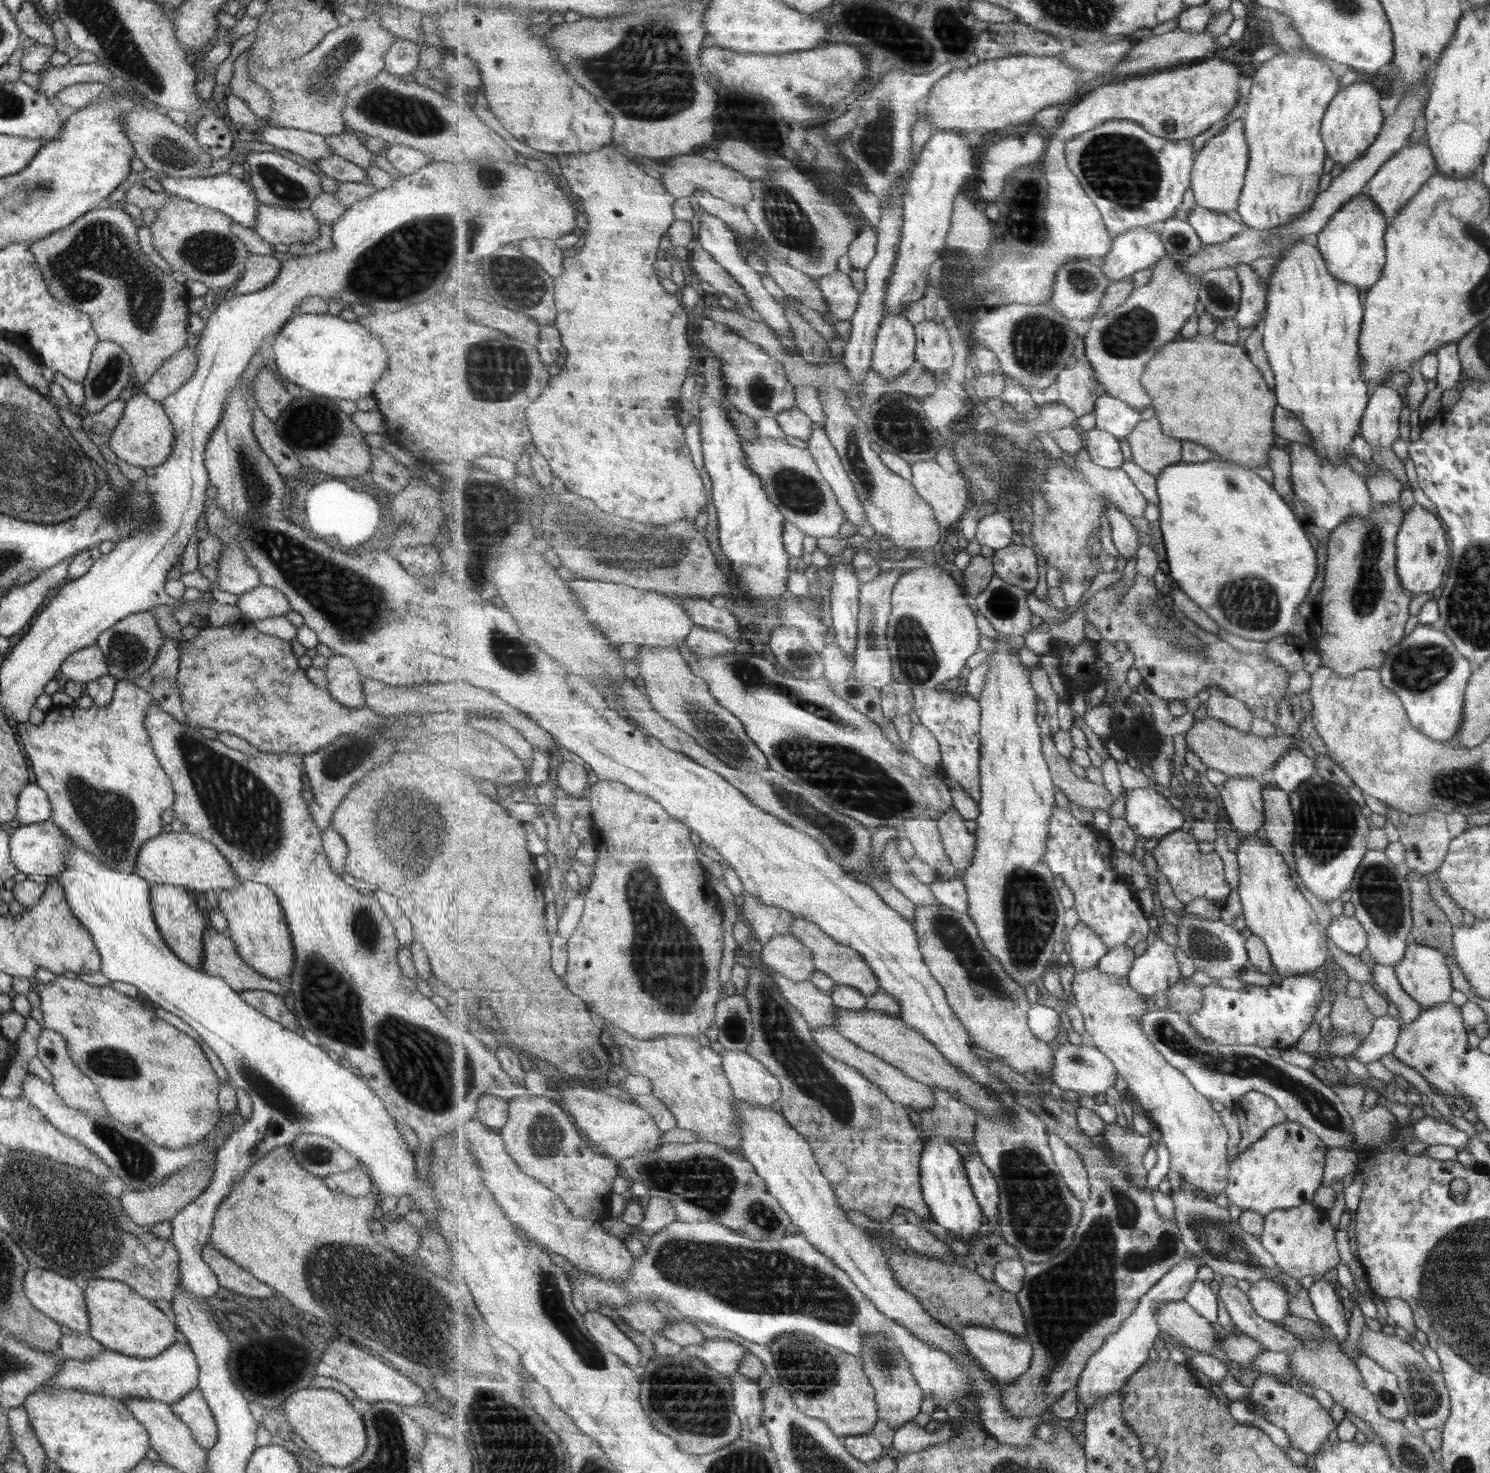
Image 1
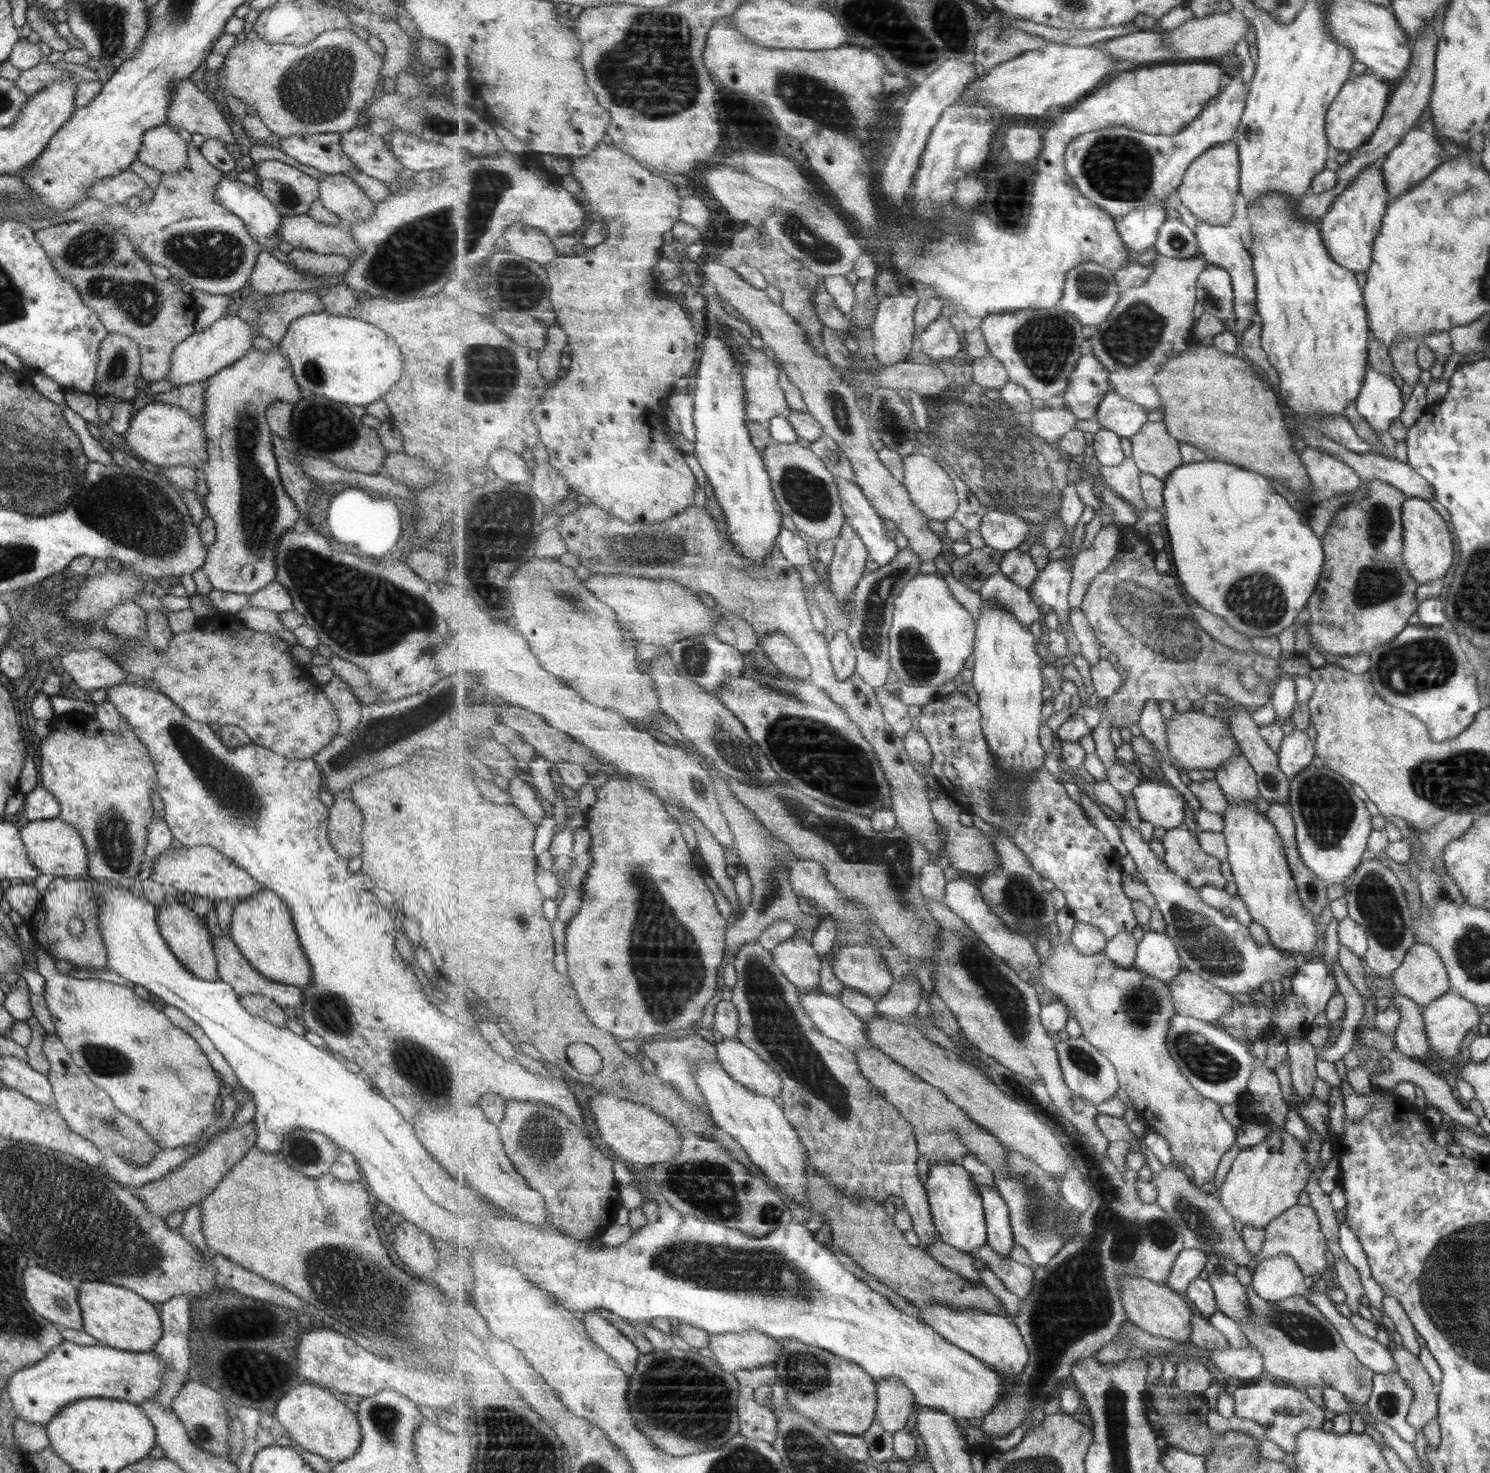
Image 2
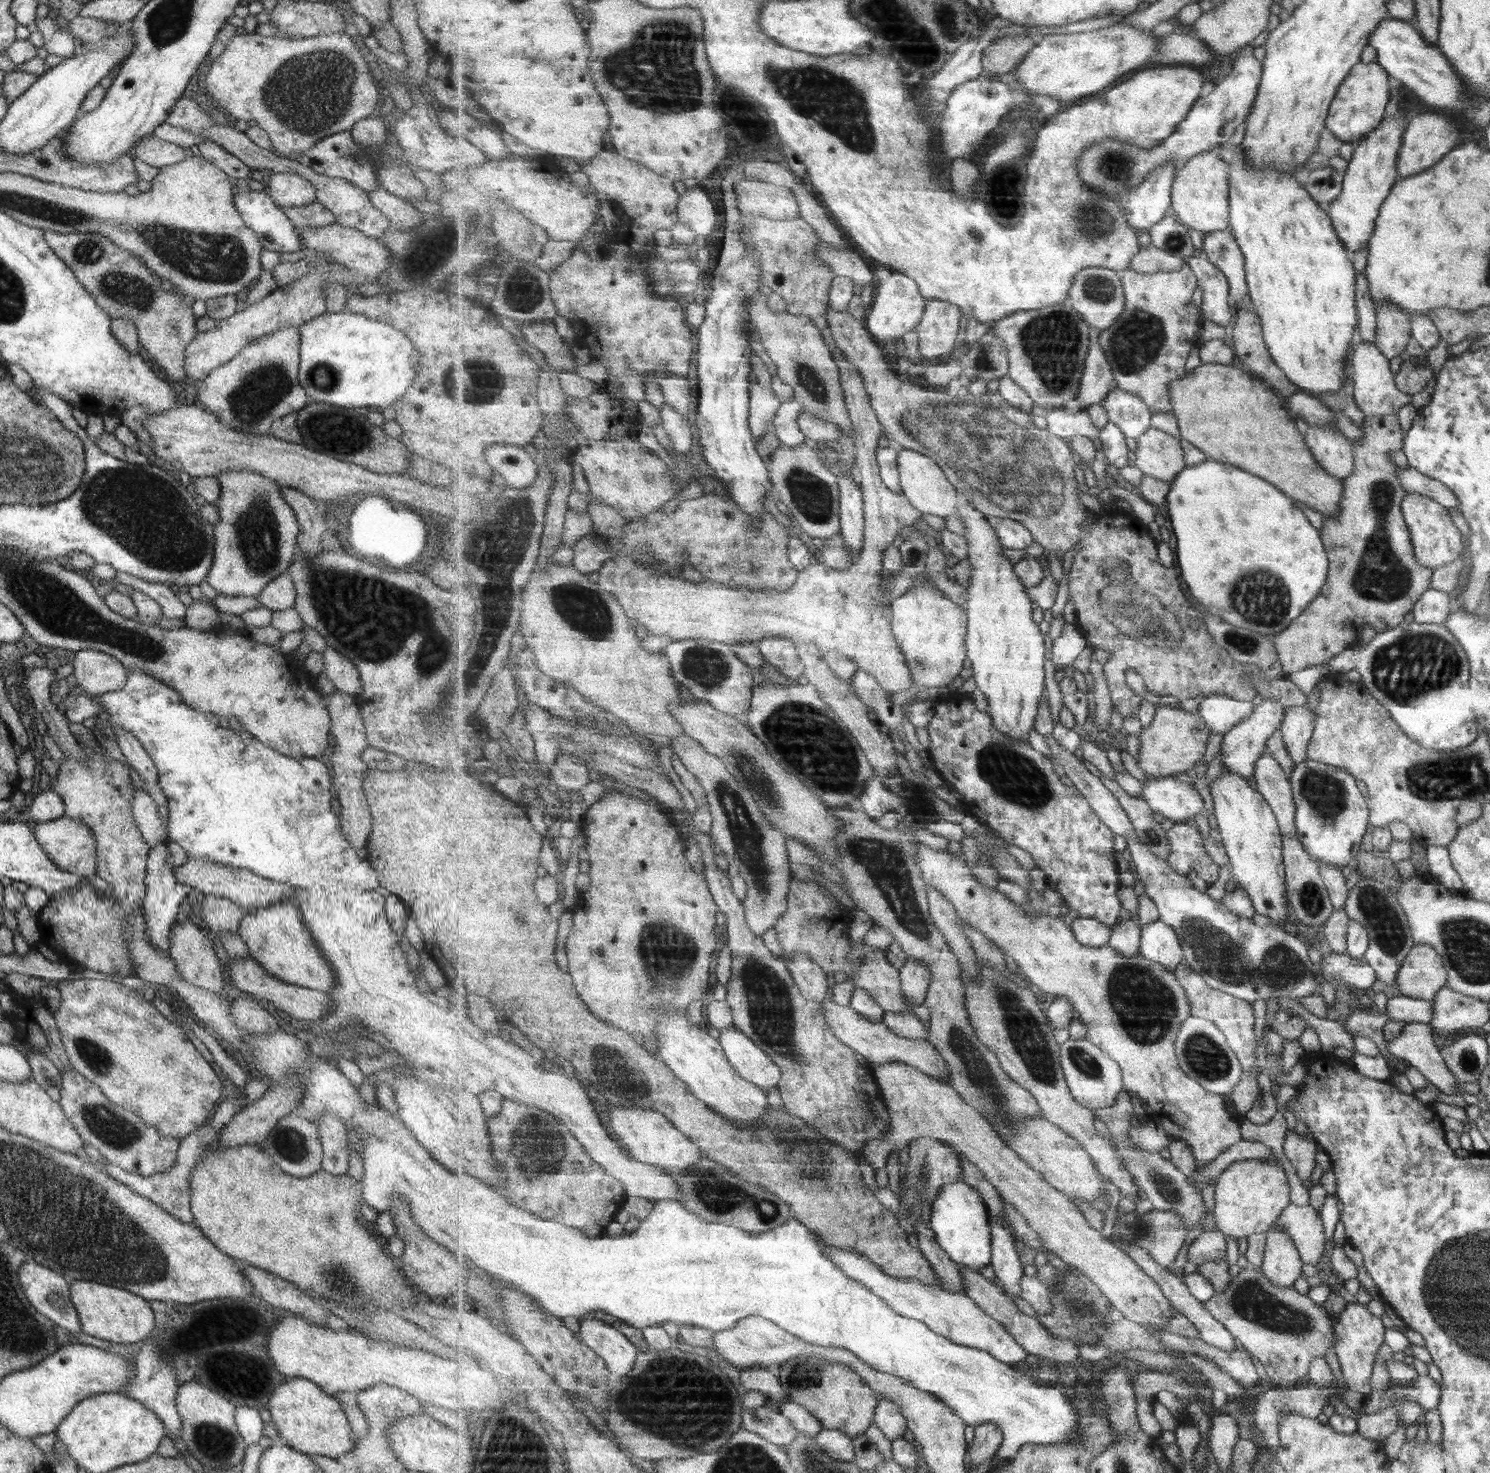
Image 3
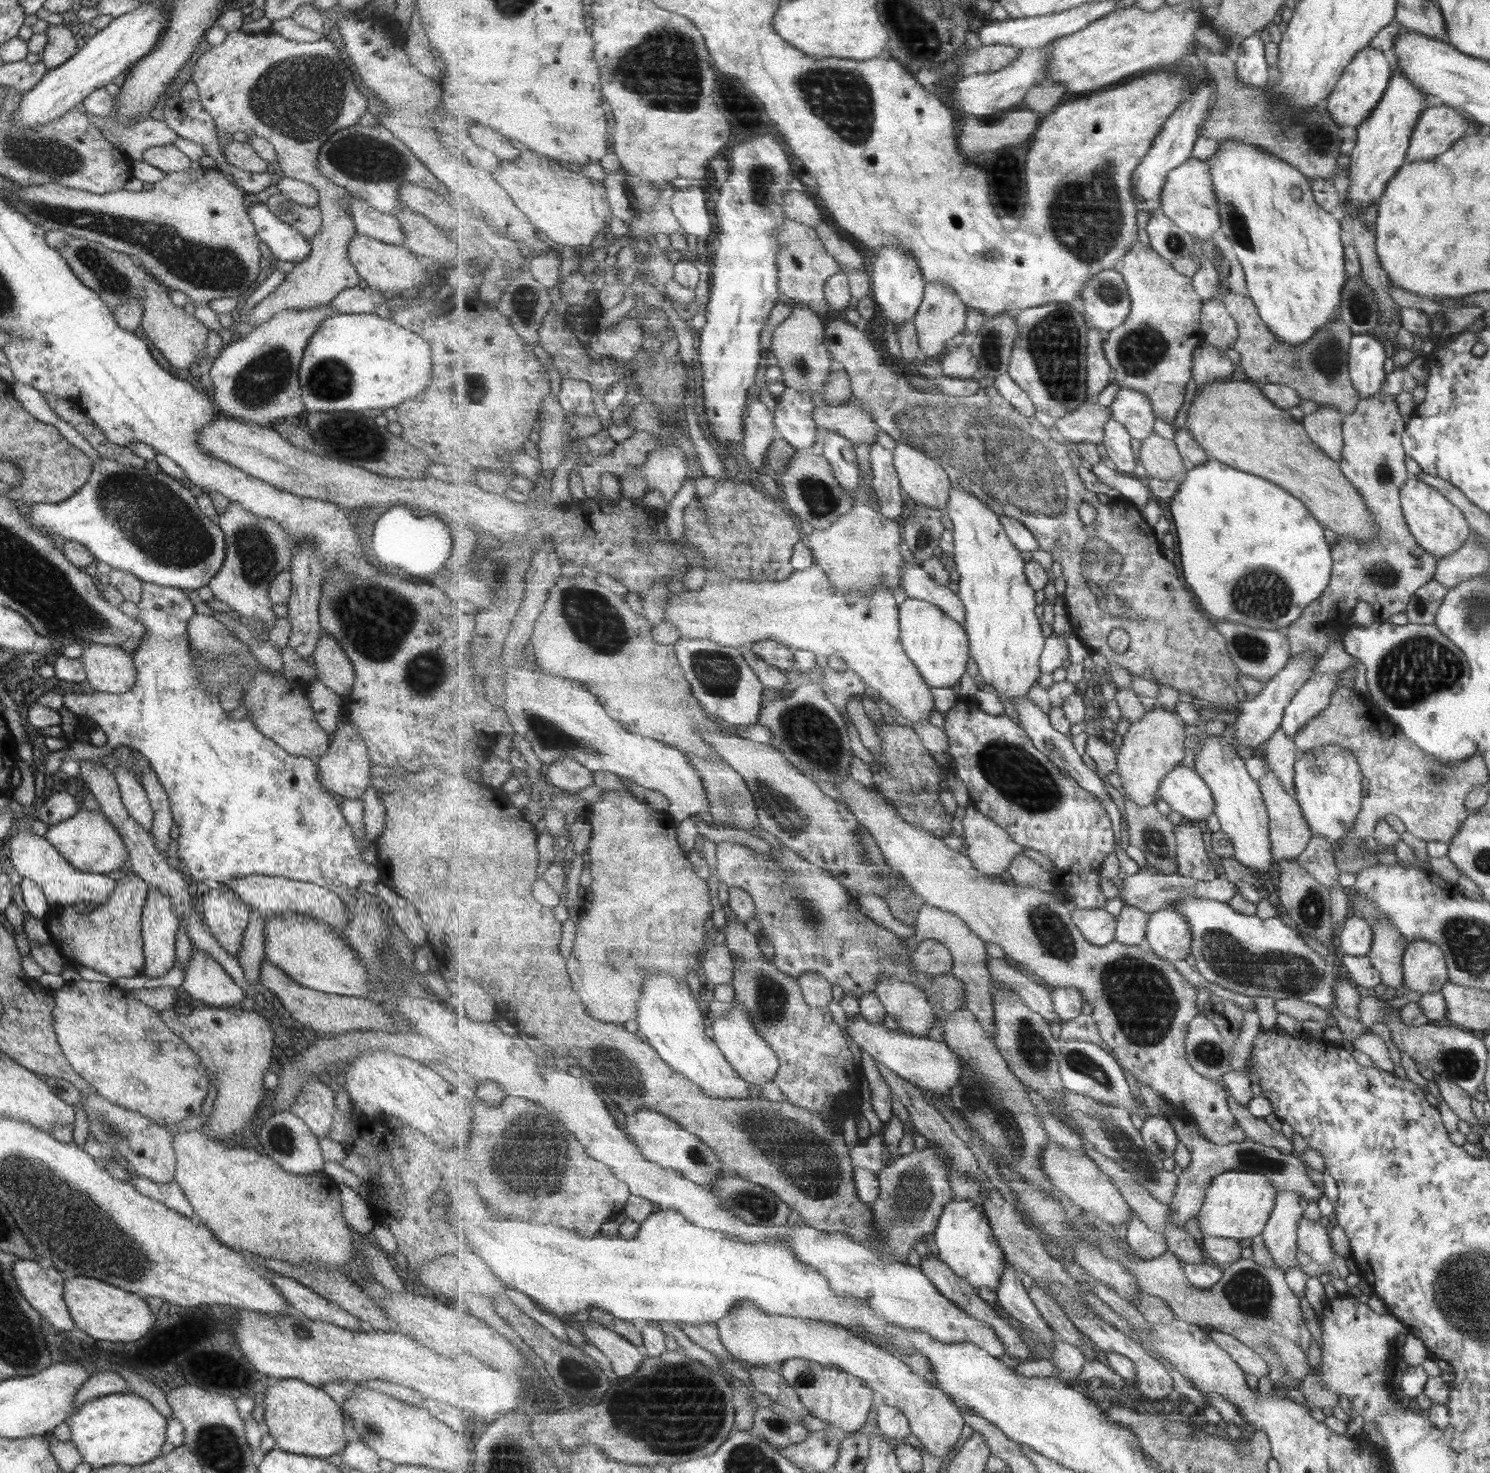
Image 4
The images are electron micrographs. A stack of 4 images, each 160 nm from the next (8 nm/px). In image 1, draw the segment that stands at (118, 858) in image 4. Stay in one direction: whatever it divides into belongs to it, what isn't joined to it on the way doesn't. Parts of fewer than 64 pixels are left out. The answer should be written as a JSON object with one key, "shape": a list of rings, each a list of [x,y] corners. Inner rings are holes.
{"shape":[[[50,820],[19,825],[9,836],[9,859],[17,873],[45,880],[55,878],[63,871],[63,860],[67,856],[67,840],[62,831]]]}

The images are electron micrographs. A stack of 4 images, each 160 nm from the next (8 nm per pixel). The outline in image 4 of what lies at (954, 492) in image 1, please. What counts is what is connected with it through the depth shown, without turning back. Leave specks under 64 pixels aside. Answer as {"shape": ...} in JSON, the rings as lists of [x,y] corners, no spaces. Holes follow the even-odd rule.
{"shape":[[[899,443],[894,449],[894,463],[903,492],[914,503],[947,511],[953,486],[948,471],[937,459]]]}

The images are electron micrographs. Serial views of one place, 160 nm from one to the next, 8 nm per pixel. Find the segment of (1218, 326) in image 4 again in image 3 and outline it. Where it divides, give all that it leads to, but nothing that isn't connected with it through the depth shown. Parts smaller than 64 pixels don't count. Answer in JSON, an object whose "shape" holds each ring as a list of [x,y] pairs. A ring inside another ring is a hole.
{"shape":[[[1196,254],[1187,260],[1191,270],[1198,278],[1198,286],[1203,291],[1201,311],[1204,318],[1219,326],[1229,326],[1233,312],[1229,306],[1230,286],[1228,278],[1208,257]]]}

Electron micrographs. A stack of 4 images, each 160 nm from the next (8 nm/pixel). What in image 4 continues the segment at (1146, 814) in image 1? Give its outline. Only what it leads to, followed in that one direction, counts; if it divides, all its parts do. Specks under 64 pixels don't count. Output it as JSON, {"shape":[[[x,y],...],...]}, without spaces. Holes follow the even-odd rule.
{"shape":[[[1179,765],[1161,783],[1159,798],[1170,808],[1195,823],[1202,824],[1216,812],[1216,799],[1196,769]]]}

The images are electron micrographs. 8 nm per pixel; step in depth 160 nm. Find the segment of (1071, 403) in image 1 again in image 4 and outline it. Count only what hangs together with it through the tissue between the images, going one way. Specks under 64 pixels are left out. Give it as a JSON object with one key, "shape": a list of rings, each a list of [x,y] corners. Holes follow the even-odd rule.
{"shape":[[[1089,327],[1087,338],[1087,397],[1099,396],[1113,382],[1112,367],[1104,351],[1106,333]]]}

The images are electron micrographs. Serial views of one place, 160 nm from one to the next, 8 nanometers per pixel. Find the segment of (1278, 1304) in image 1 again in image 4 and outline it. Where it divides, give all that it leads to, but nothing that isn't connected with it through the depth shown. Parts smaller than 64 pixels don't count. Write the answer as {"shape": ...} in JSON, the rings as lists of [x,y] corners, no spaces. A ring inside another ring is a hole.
{"shape":[[[1276,1191],[1275,1204],[1272,1212],[1269,1213],[1268,1220],[1265,1221],[1264,1230],[1260,1234],[1265,1248],[1271,1255],[1274,1264],[1278,1268],[1289,1269],[1290,1266],[1296,1264],[1296,1228],[1297,1221],[1302,1217],[1302,1211],[1299,1207],[1300,1196],[1293,1191]]]}

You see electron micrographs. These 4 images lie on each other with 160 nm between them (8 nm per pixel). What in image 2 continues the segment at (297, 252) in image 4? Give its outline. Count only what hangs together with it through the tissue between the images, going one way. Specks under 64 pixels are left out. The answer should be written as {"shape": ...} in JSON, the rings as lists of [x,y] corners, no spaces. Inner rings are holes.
{"shape":[[[221,178],[212,196],[215,202],[243,222],[247,234],[263,250],[280,243],[280,238],[276,235],[280,214],[257,187],[243,184],[238,180]]]}

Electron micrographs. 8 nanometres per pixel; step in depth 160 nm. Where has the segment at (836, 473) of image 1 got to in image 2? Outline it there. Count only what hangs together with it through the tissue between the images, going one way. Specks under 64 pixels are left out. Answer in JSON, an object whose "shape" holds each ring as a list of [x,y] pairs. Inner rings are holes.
{"shape":[[[840,476],[834,477],[840,489],[846,521],[849,521],[848,523],[856,530],[860,539],[865,542],[870,559],[881,567],[891,564],[900,550],[883,525],[881,516],[855,481]]]}

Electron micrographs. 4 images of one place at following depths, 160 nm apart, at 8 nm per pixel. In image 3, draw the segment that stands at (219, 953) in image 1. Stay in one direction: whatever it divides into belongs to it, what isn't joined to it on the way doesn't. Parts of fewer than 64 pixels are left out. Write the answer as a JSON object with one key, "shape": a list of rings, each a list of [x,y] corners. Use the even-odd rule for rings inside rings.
{"shape":[[[247,956],[242,959],[232,959],[227,966],[227,972],[229,972],[231,983],[238,991],[250,994],[256,1000],[263,998],[281,1012],[297,1018],[299,1022],[314,1024],[323,1015],[326,1015],[330,1009],[331,999],[329,999],[329,994],[285,984],[276,977],[267,974],[258,965],[257,961]]]}

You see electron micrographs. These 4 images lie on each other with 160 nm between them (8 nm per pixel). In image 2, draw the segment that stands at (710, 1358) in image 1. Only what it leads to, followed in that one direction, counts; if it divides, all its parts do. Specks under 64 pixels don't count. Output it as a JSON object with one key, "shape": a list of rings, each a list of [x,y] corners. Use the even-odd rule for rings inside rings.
{"shape":[[[751,1330],[713,1335],[709,1348],[720,1368],[735,1372],[754,1370],[761,1364],[775,1362],[783,1352],[781,1341],[759,1330]]]}

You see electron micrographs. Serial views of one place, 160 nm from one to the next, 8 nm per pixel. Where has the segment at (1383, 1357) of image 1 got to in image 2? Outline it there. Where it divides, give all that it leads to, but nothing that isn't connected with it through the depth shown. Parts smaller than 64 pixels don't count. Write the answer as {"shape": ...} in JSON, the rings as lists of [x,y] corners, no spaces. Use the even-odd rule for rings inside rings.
{"shape":[[[1395,1345],[1385,1348],[1391,1354],[1391,1359],[1397,1367],[1396,1374],[1413,1391],[1413,1400],[1406,1412],[1406,1421],[1416,1432],[1419,1432],[1427,1422],[1437,1416],[1437,1398],[1432,1392],[1431,1379],[1418,1358],[1407,1352],[1405,1348]]]}

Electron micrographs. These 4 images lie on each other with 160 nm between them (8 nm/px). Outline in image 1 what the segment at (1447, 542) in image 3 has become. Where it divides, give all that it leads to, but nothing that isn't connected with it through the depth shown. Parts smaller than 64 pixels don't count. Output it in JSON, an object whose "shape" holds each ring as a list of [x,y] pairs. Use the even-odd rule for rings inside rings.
{"shape":[[[1419,504],[1409,507],[1396,532],[1395,572],[1401,588],[1408,590],[1412,597],[1422,592],[1430,592],[1441,584],[1443,570],[1448,565],[1447,536],[1441,529],[1441,521],[1435,514],[1427,512]]]}

